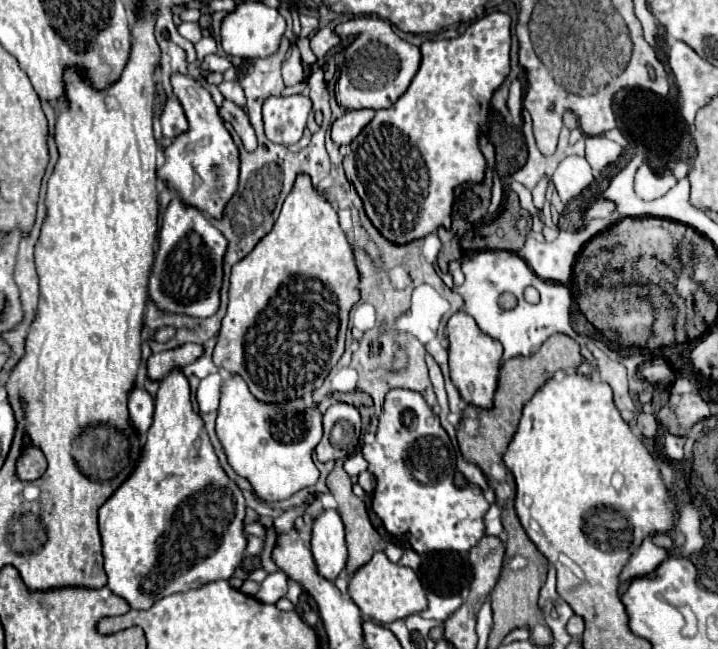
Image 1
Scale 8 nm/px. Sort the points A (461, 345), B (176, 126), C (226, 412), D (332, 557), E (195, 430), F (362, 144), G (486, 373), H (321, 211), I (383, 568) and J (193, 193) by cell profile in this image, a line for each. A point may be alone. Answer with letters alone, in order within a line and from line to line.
A G
B
C
D
E
F
H
I
J

